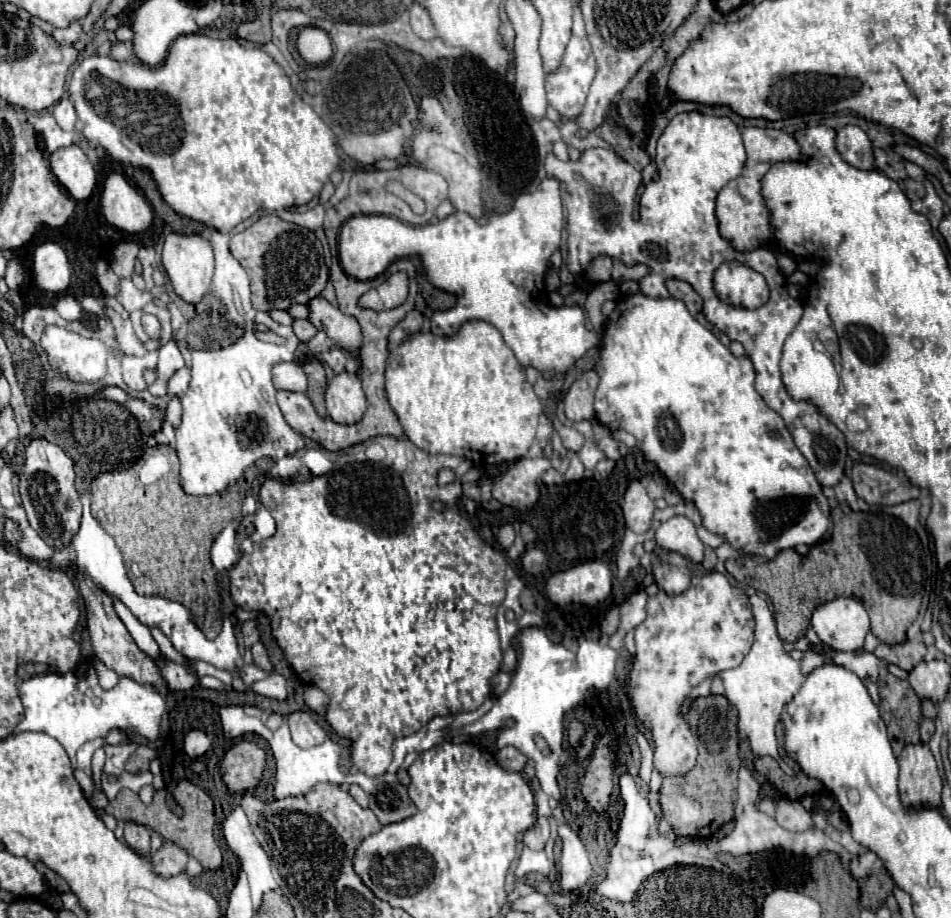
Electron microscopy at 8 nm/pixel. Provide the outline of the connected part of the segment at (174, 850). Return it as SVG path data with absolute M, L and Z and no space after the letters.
M163 840L161 848L151 856L153 870L163 876L179 874L181 870L185 870L187 860L189 860L189 854L171 840Z

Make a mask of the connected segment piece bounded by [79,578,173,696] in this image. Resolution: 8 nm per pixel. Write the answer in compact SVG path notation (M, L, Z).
M79 578L79 592L85 600L85 610L87 610L87 624L89 624L89 632L91 632L91 642L93 642L93 648L97 652L97 658L111 670L115 670L119 676L129 676L133 678L135 682L139 684L145 684L145 686L151 686L155 688L159 694L167 696L167 694L173 694L173 690L167 686L167 682L163 680L161 676L161 670L157 666L157 662L147 656L143 650L137 648L135 640L131 638L131 634L127 632L125 624L121 622L121 618L117 616L115 608L113 608L113 602L107 594L103 594L101 590L97 590L87 578Z

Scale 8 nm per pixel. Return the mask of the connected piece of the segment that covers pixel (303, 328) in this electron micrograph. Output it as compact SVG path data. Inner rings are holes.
M295 320L293 330L301 342L309 342L317 334L317 328L309 320Z

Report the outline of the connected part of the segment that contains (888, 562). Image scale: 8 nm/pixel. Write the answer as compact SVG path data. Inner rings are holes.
M845 502L840 505L840 509L833 509L831 517L834 528L831 535L827 540L815 544L807 558L801 558L793 550L783 550L773 560L763 560L761 564L751 562L751 556L747 560L741 560L747 562L747 578L741 582L769 596L775 608L777 632L783 642L795 642L803 638L809 628L813 610L823 602L839 596L855 596L865 600L865 608L871 618L871 632L881 642L905 642L905 632L917 618L923 596L919 572L919 538L895 516L883 512L867 512L862 519L860 515L861 513L851 511L849 516ZM879 588L887 596L881 600L881 604L879 596L873 596L879 594Z

